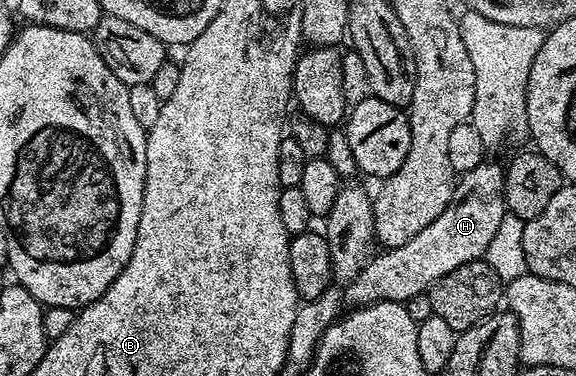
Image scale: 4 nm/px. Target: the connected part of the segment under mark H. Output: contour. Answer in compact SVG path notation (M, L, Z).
M484 160L477 168L460 175L457 187L453 190L451 204L439 212L436 220L431 220L419 236L407 240L407 244L399 244L382 249L382 254L374 253L365 263L364 268L344 287L344 305L349 308L370 306L373 302L409 302L415 296L426 293L447 272L455 272L459 264L467 264L484 259L487 244L491 244L495 232L499 232L499 224L506 216L505 208L505 166L502 163Z

